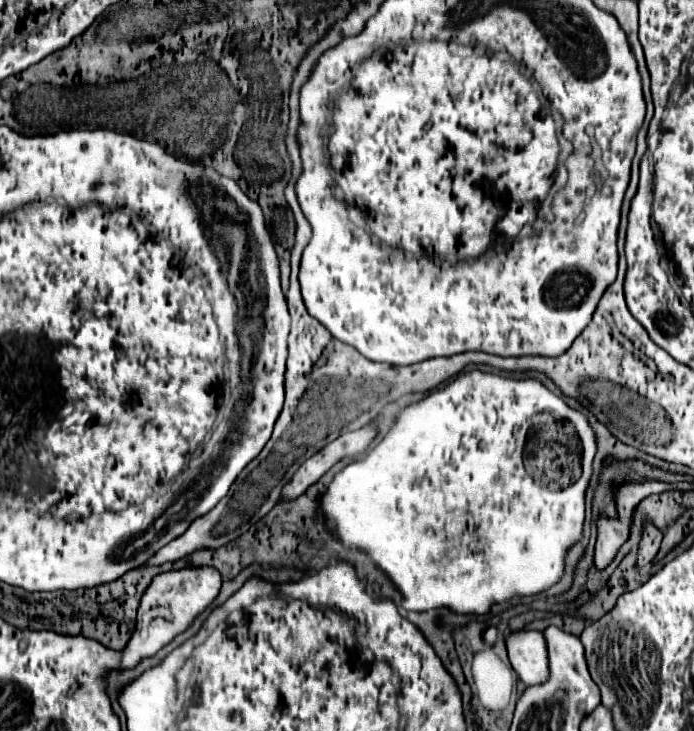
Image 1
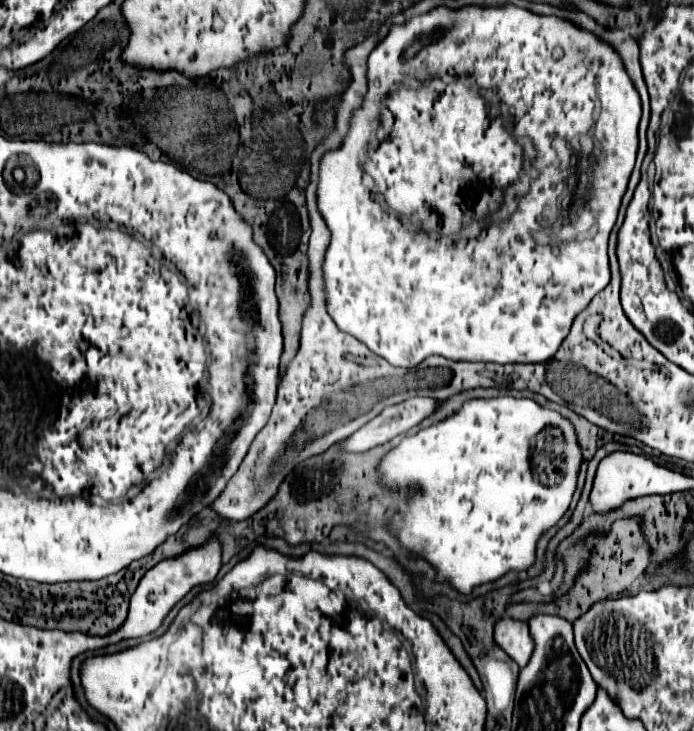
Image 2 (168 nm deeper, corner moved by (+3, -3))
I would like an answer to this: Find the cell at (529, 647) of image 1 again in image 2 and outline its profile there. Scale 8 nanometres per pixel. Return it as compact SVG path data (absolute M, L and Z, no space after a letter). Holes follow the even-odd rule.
M500 619L494 625L496 643L520 665L524 667L534 651L534 641L528 633L528 623L518 619Z

